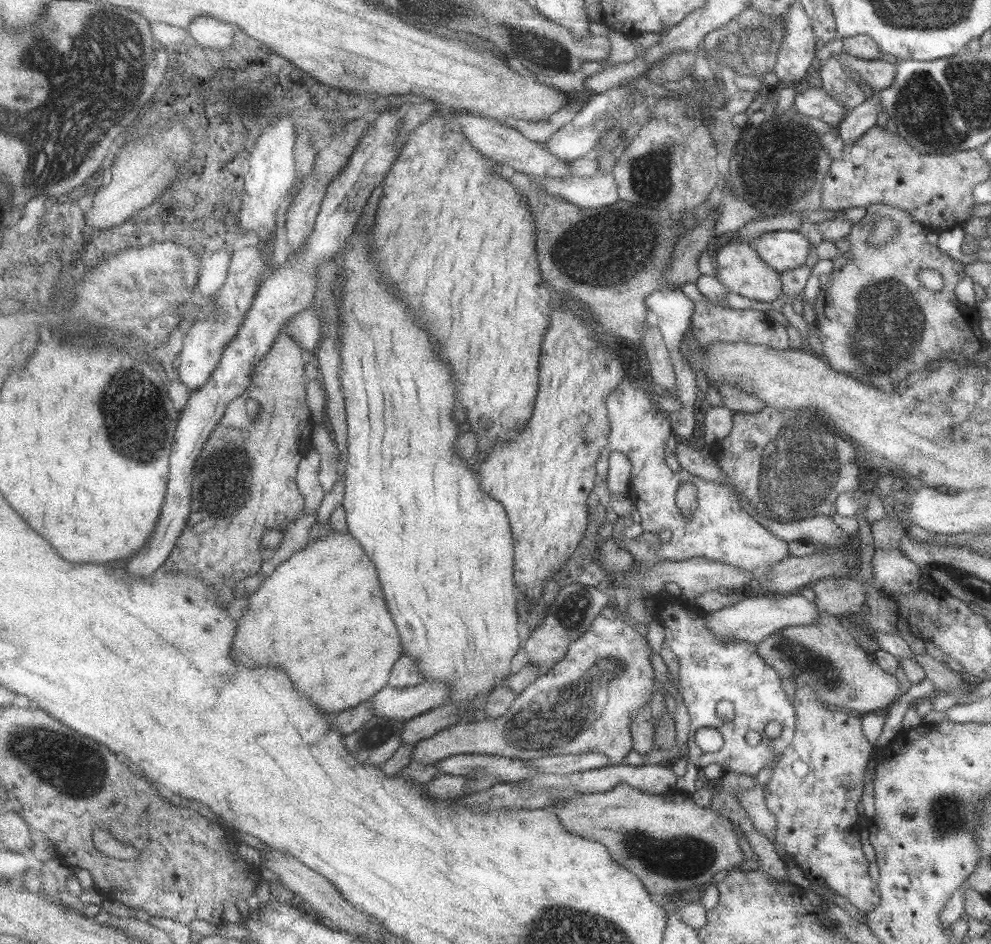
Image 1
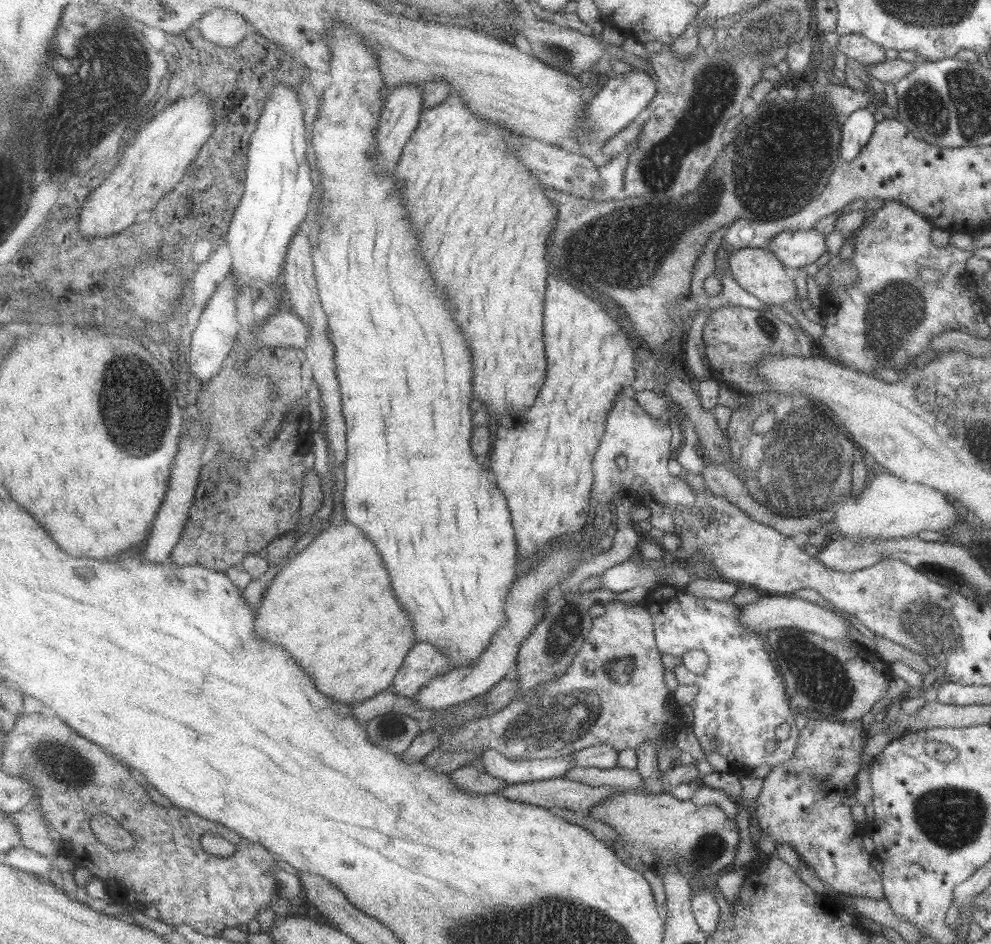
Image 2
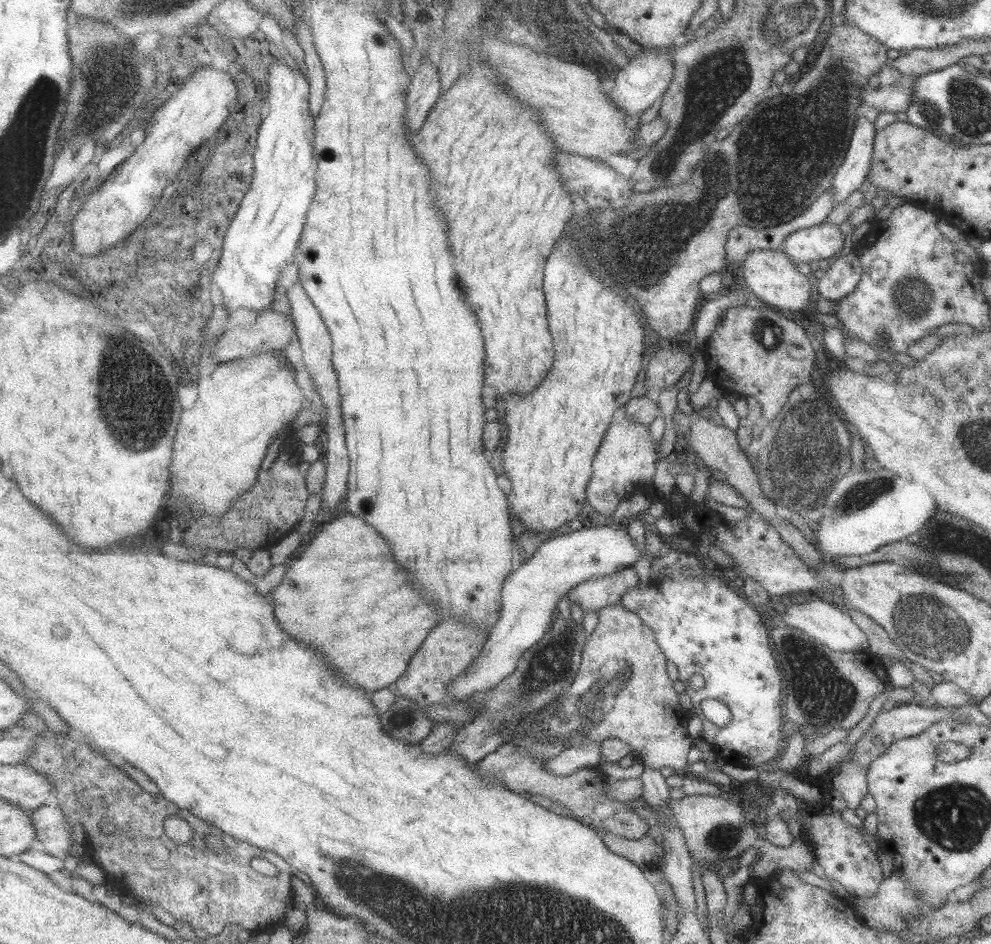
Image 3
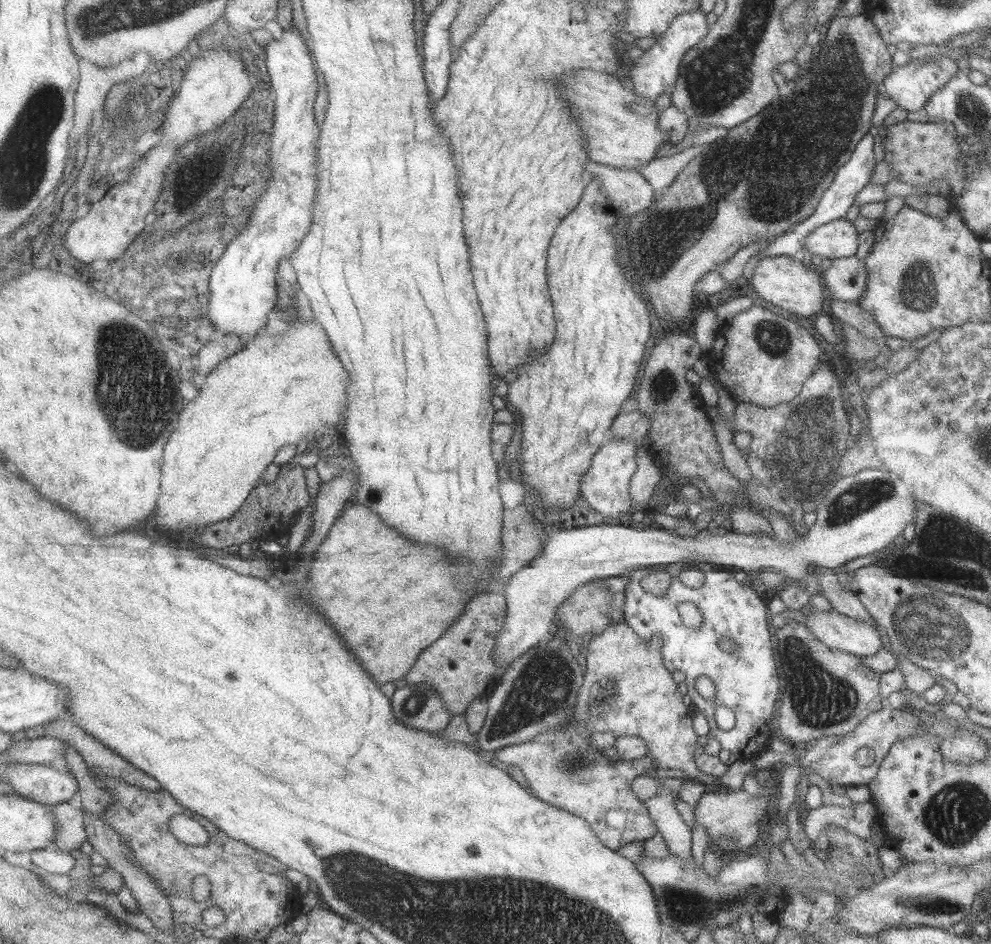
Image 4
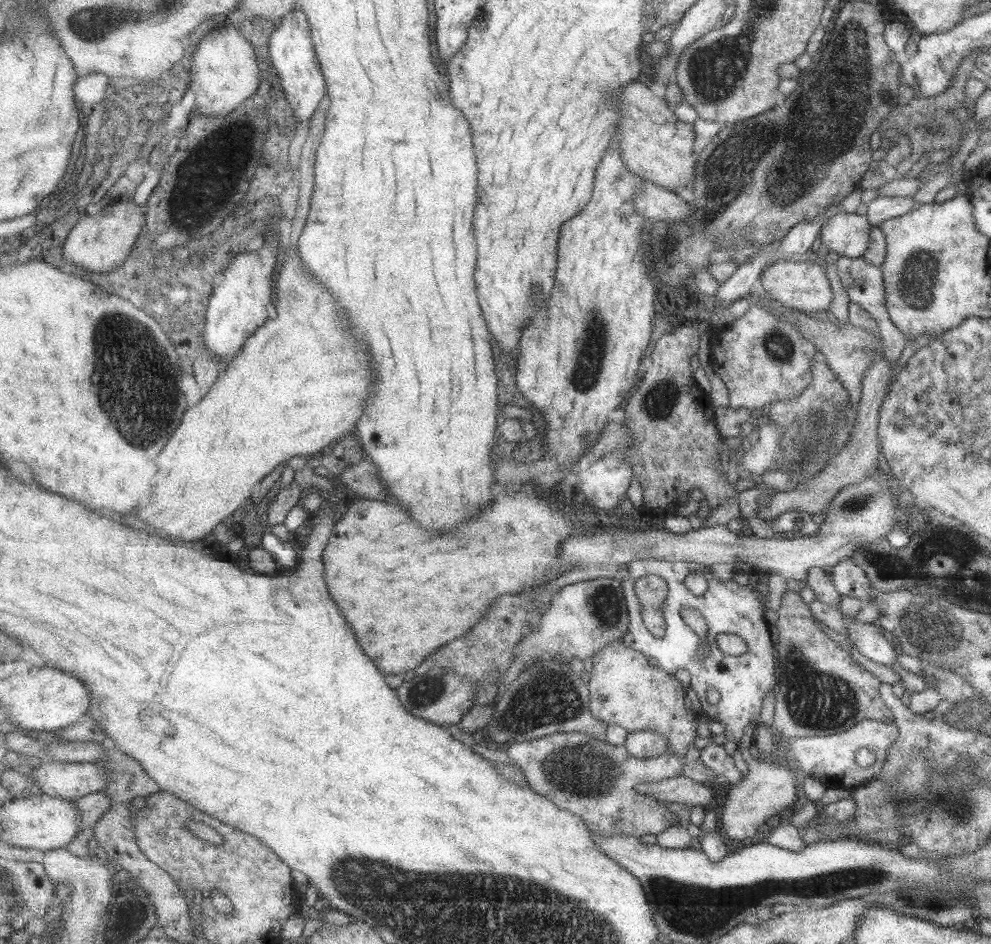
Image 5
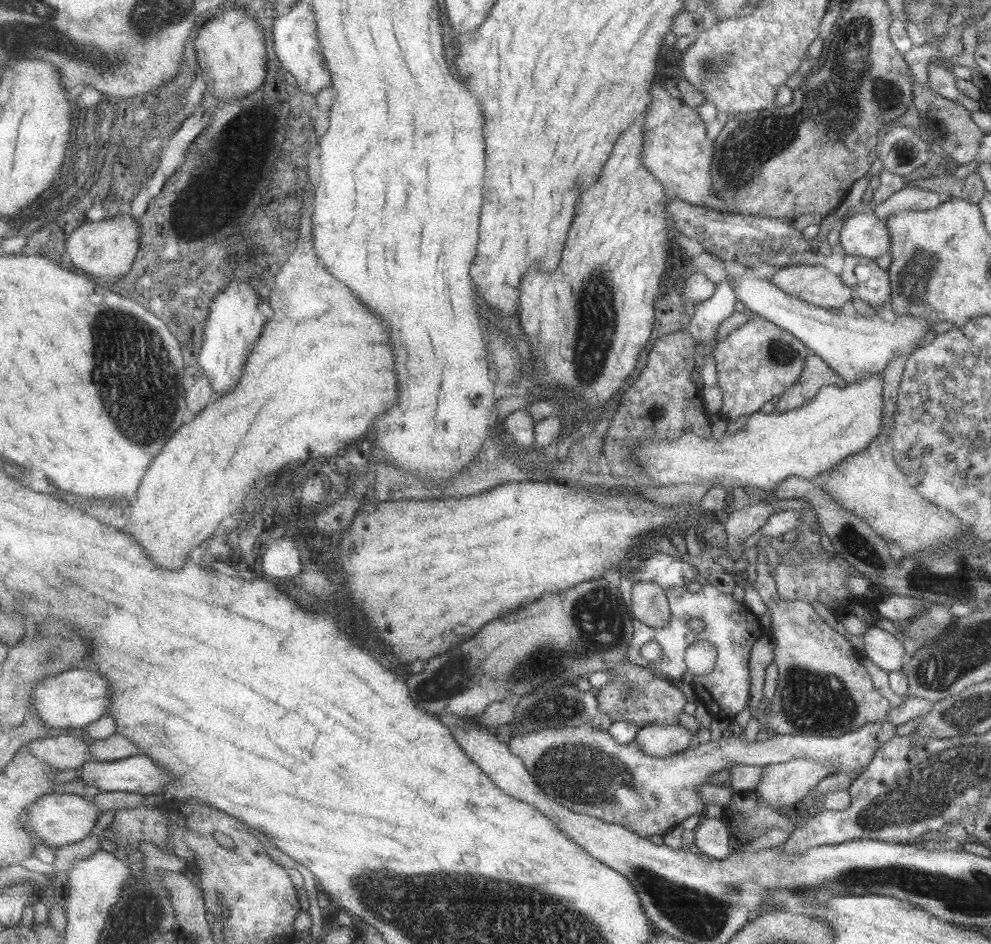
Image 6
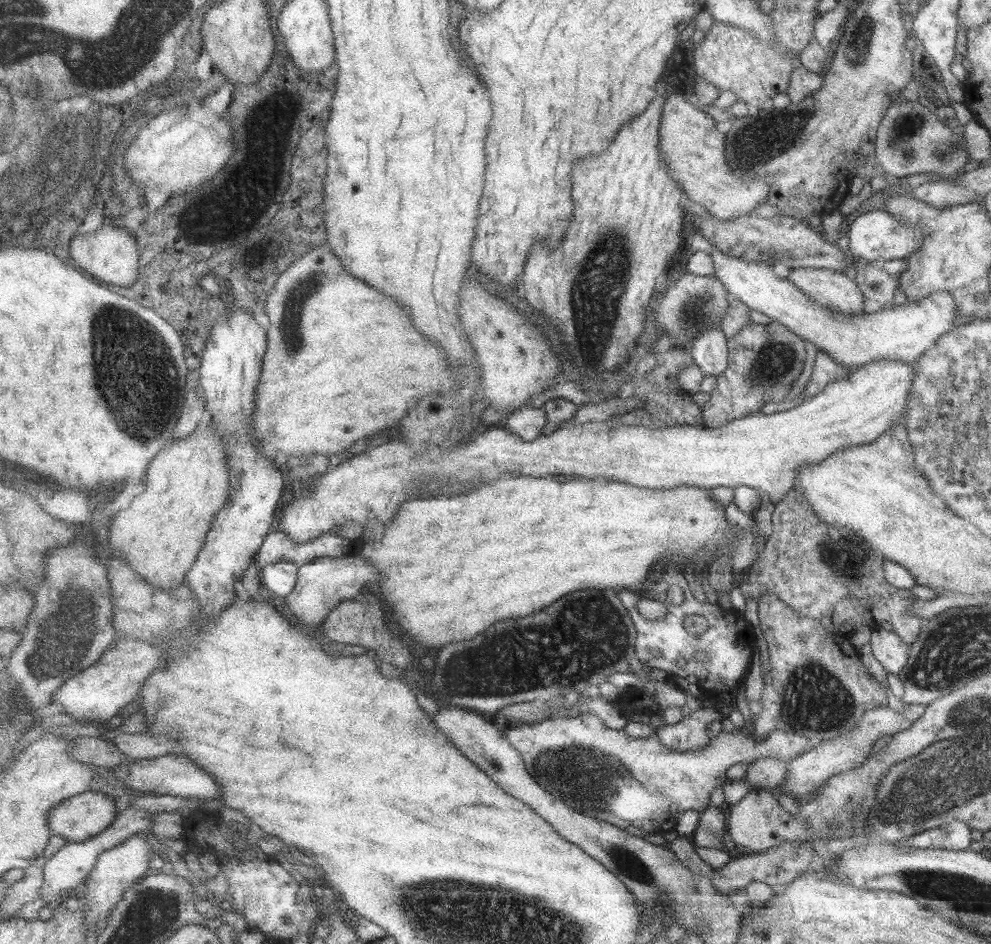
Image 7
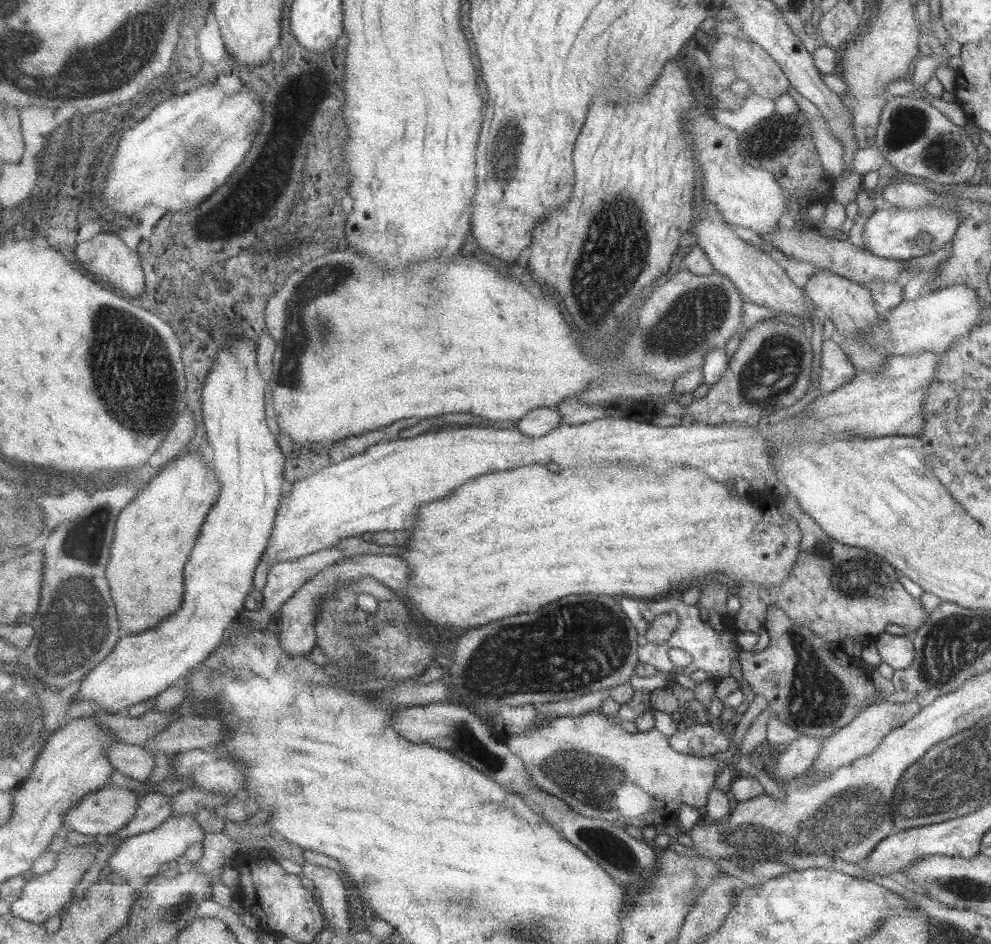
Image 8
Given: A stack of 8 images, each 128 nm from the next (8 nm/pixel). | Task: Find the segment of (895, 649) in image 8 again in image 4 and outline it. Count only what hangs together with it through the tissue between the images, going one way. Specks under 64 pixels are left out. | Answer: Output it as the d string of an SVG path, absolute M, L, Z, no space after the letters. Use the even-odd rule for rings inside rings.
M831 608L809 614L803 612L803 625L830 650L841 650L859 658L875 655L887 646L875 626L869 623L853 620Z

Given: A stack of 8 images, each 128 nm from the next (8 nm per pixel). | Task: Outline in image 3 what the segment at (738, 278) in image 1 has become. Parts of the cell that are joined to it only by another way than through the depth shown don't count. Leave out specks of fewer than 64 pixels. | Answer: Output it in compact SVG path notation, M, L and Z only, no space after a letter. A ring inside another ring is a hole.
M753 250L741 262L741 277L748 290L766 306L788 312L808 312L811 302L811 284L805 275L797 271L795 263L781 250Z

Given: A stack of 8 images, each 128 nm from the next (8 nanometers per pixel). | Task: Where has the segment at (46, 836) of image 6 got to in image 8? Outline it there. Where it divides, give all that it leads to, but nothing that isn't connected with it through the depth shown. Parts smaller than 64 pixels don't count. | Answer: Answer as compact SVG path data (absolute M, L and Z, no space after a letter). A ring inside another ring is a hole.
M110 785L105 789L87 794L85 798L81 798L66 814L65 828L81 834L90 834L94 838L116 834L133 820L133 816L137 814L139 802L139 794L129 790L129 788Z

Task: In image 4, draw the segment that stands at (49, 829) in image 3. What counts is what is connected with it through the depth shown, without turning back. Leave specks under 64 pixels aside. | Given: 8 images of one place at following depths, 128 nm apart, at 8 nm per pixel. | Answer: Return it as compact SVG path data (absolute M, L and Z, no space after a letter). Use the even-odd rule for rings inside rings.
M68 803L57 804L53 807L57 817L57 836L52 849L71 853L79 848L87 838L87 814L81 807L71 806Z

